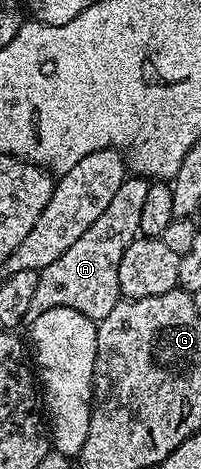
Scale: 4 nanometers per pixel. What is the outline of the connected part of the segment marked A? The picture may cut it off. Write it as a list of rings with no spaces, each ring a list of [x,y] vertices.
[[[143,177],[125,178],[118,193],[114,193],[110,205],[106,205],[102,217],[98,217],[98,221],[94,221],[94,225],[90,225],[90,229],[86,229],[86,233],[82,233],[82,237],[78,237],[78,241],[74,241],[74,245],[70,245],[70,249],[66,249],[66,253],[58,257],[58,261],[50,261],[50,265],[41,269],[30,304],[29,320],[37,319],[42,313],[46,313],[46,309],[74,309],[99,321],[106,317],[106,313],[110,313],[110,309],[114,309],[114,305],[122,298],[118,285],[118,265],[122,262],[122,253],[126,253],[128,246],[140,235],[139,221],[149,184],[149,180]]]

